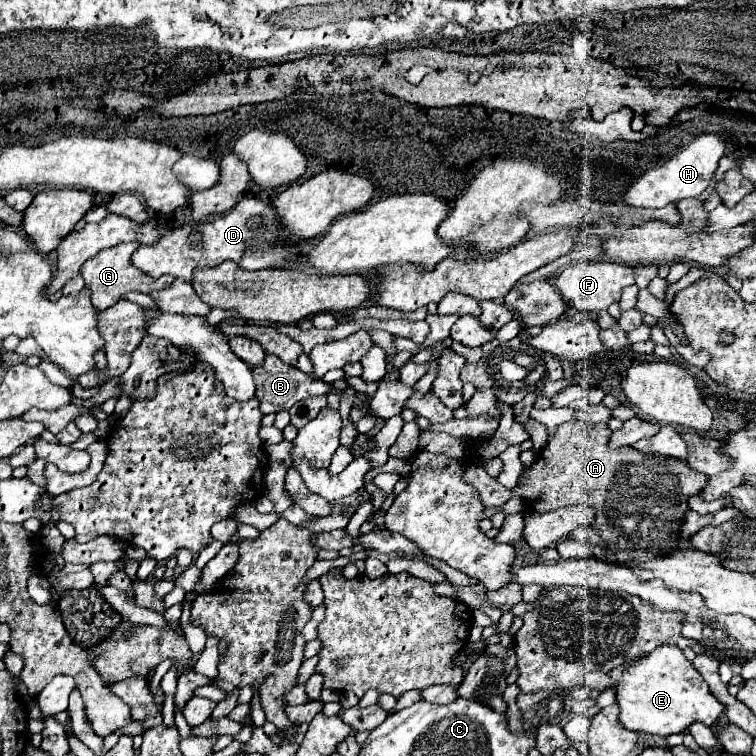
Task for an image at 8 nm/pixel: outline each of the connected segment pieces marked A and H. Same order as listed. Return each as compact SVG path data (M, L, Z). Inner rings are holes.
M571 420L565 424L561 424L557 428L555 436L539 452L537 462L523 470L521 480L525 480L525 484L513 488L513 490L517 490L517 496L521 496L525 500L527 508L537 510L537 512L551 512L551 510L557 510L563 506L587 504L587 506L595 508L597 520L591 528L575 530L573 540L589 542L593 546L603 546L603 548L617 546L617 550L625 550L639 560L651 560L655 556L659 558L659 556L667 556L669 552L673 552L681 542L679 528L681 528L685 512L689 510L687 500L705 486L707 476L691 470L683 460L669 462L669 458L651 456L651 454L647 456L633 448L609 450L607 440L609 440L611 430L607 428L607 424L591 424L591 422L579 422L579 420ZM631 478L641 482L641 500L631 500ZM655 500L679 500L679 502L657 504Z
M701 134L695 138L683 152L667 160L665 164L647 170L637 182L631 184L631 188L623 196L623 204L635 206L635 208L663 208L671 202L679 202L683 198L697 198L701 196L717 170L717 164L725 152L725 142L717 134Z

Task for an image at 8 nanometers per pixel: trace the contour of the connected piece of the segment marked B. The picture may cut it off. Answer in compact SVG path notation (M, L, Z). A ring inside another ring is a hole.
M265 356L263 366L253 368L253 376L255 376L255 384L257 384L257 400L261 402L261 412L263 414L277 414L279 410L289 410L295 402L303 400L303 398L311 398L311 396L325 396L329 392L335 392L339 398L343 396L343 390L335 390L331 384L325 384L319 378L313 378L301 370L297 370L295 366L289 366L285 362L281 362L275 356Z

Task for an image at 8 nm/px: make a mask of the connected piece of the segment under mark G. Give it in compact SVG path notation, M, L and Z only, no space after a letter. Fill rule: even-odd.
M125 242L125 244L117 244L113 248L107 248L107 250L101 250L97 254L97 258L91 258L87 260L83 266L81 266L81 276L85 280L85 286L91 290L91 300L93 300L93 306L99 308L99 310L105 310L109 306L113 306L121 294L133 290L133 292L151 292L151 290L163 290L167 288L175 278L171 275L163 275L157 280L147 280L147 274L137 270L133 264L131 264L131 254L139 248L137 242Z

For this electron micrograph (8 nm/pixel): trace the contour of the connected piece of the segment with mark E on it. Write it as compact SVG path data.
M657 646L645 658L611 670L609 676L617 688L617 704L621 708L619 722L627 730L671 736L685 732L693 722L713 726L725 712L725 706L709 692L707 682L677 646Z

